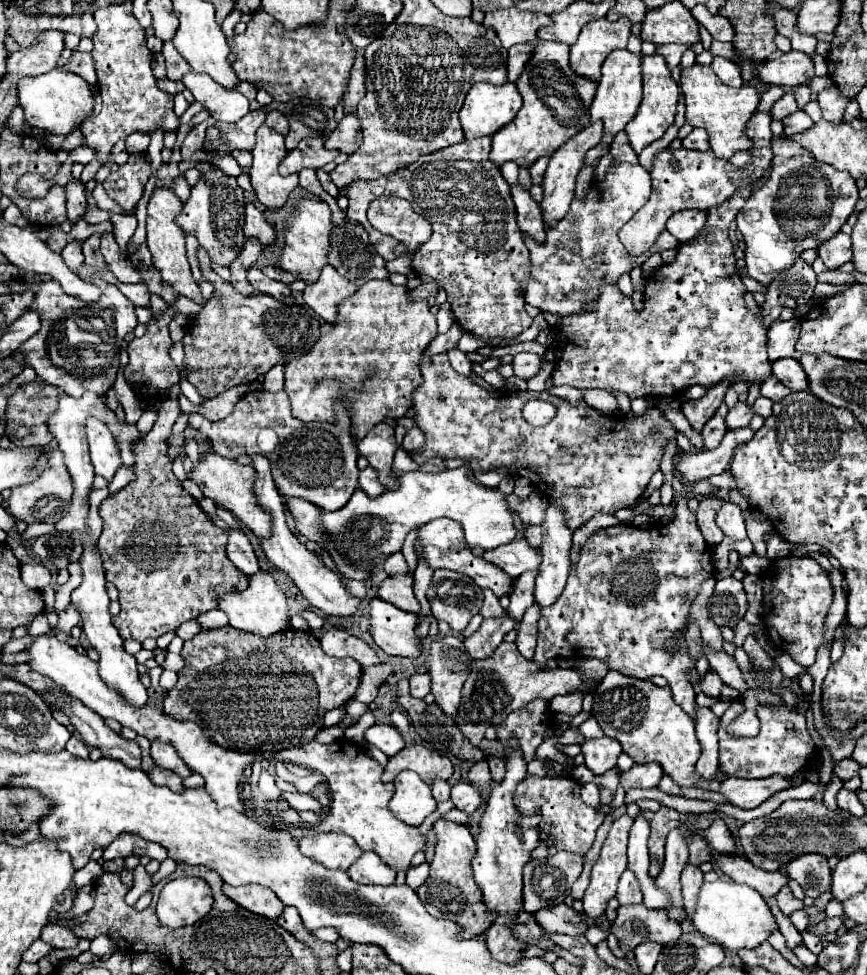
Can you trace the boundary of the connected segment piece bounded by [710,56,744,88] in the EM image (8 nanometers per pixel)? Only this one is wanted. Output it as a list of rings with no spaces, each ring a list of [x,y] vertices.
[[[716,56],[716,58],[712,60],[710,68],[716,72],[716,76],[718,76],[726,86],[740,88],[740,86],[744,84],[744,80],[742,80],[742,76],[740,76],[740,72],[738,72],[736,64],[732,64],[732,62],[730,62],[730,60],[726,60],[726,58]]]

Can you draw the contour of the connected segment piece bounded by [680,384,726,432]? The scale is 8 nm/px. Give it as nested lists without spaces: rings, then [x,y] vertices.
[[[716,384],[712,388],[708,388],[708,392],[700,398],[700,400],[688,400],[682,404],[682,414],[688,418],[690,426],[694,430],[702,430],[704,424],[714,416],[714,412],[718,410],[718,406],[722,404],[726,394],[726,386],[724,384]]]

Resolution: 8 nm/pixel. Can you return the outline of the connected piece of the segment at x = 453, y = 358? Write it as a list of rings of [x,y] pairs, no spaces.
[[[454,348],[454,350],[450,350],[450,352],[448,352],[448,360],[450,360],[452,368],[454,368],[458,374],[468,376],[468,374],[472,372],[472,362],[470,362],[470,360],[466,358],[466,354],[464,354],[464,352],[460,352],[458,348]]]

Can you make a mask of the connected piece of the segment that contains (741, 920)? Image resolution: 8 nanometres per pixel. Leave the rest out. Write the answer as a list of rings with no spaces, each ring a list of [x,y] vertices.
[[[730,880],[706,882],[702,886],[698,908],[696,914],[692,916],[692,924],[702,936],[710,938],[712,942],[718,942],[720,946],[732,952],[738,952],[740,948],[760,946],[762,942],[768,940],[770,932],[778,930],[778,924],[764,898],[754,888]]]

